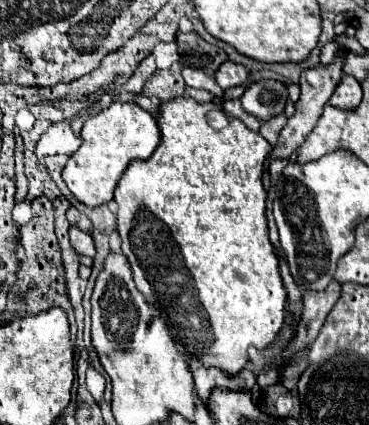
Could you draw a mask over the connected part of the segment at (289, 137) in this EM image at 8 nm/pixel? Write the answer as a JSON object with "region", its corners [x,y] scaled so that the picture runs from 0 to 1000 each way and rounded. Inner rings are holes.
{"region":[[[919,129],[913,144],[897,148],[897,153],[854,153],[854,158],[843,158],[843,162],[827,162],[827,172],[816,172],[816,191],[810,191],[810,200],[816,200],[816,228],[810,228],[810,238],[799,242],[799,256],[805,256],[805,261],[799,261],[799,271],[778,285],[778,294],[762,304],[756,327],[751,327],[751,336],[740,341],[740,351],[734,351],[729,369],[724,369],[724,379],[778,374],[783,365],[794,365],[794,360],[805,355],[805,346],[832,327],[837,308],[848,308],[859,280],[864,280],[870,266],[875,266],[875,252],[892,242],[892,233],[897,233],[897,224],[908,219],[908,209],[913,209],[924,181],[930,181],[930,172],[924,172],[924,129]]]}

